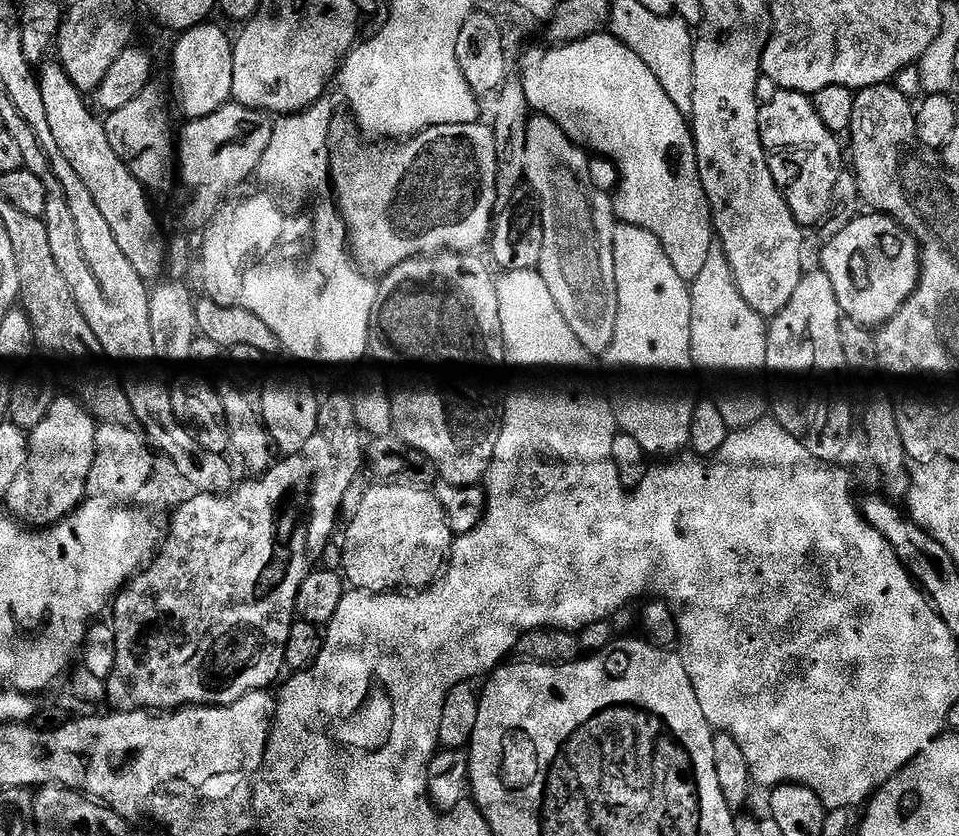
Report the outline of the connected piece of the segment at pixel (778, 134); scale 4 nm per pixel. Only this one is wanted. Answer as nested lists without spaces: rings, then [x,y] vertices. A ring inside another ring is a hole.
[[[791,90],[773,91],[773,96],[760,106],[760,137],[764,153],[774,174],[774,182],[784,193],[786,202],[801,226],[816,224],[832,204],[834,182],[838,182],[840,144],[837,133],[823,124],[813,101],[805,93]]]

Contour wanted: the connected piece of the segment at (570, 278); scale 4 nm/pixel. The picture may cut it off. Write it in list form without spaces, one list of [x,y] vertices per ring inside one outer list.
[[[533,115],[526,130],[524,150],[524,180],[531,188],[540,209],[542,222],[542,258],[538,265],[541,278],[550,289],[566,326],[574,330],[578,342],[590,354],[603,354],[608,351],[608,343],[614,334],[614,322],[618,322],[618,286],[614,278],[614,230],[618,220],[614,215],[614,204],[592,181],[588,169],[585,149],[571,140],[549,116]]]

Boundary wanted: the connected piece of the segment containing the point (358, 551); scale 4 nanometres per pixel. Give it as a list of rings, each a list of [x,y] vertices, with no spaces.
[[[376,482],[373,485],[373,488],[369,487],[365,491],[362,506],[358,506],[358,514],[347,521],[348,529],[345,530],[344,542],[342,541],[343,579],[353,589],[377,594],[391,593],[407,580],[409,589],[427,589],[440,579],[452,554],[454,537],[446,522],[443,499],[439,495],[435,496],[435,491],[406,486],[399,482]]]

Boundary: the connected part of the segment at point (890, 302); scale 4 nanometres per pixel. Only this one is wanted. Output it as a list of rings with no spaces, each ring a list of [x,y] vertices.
[[[868,214],[872,216],[860,216],[857,220],[852,220],[845,226],[841,232],[836,232],[828,240],[828,245],[820,252],[819,267],[830,278],[830,286],[834,286],[834,294],[840,303],[840,311],[847,319],[857,320],[859,324],[866,324],[869,326],[879,326],[887,320],[893,312],[895,312],[901,304],[908,299],[908,296],[916,288],[916,283],[920,280],[920,250],[921,245],[918,243],[915,236],[903,227],[899,220],[893,216],[885,216],[883,214]]]

